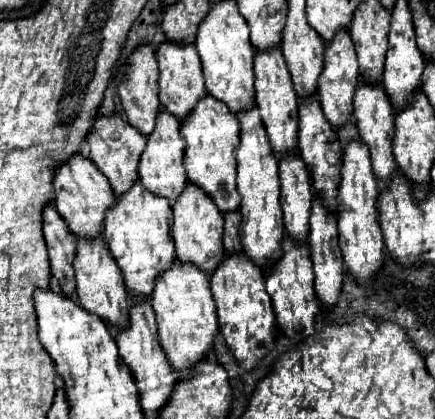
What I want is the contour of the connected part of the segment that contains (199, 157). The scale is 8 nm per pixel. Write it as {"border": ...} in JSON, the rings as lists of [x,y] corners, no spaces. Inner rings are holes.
{"border":[[[206,96],[198,102],[194,112],[182,122],[182,136],[186,140],[184,166],[194,186],[202,188],[218,206],[220,212],[236,212],[240,206],[240,194],[236,190],[236,148],[240,144],[240,124],[236,116],[220,100]]]}

